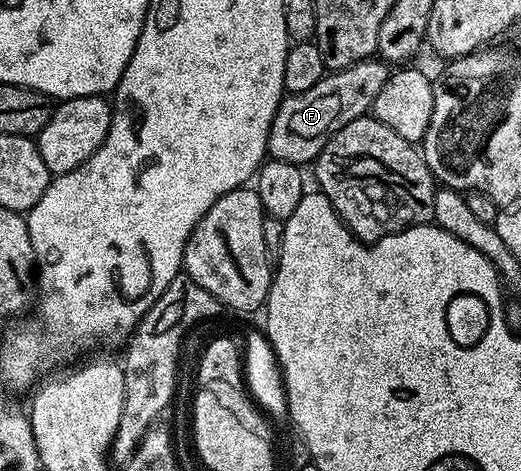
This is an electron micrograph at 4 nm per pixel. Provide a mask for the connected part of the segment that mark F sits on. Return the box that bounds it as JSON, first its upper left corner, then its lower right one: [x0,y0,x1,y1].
[268,58,390,165]

